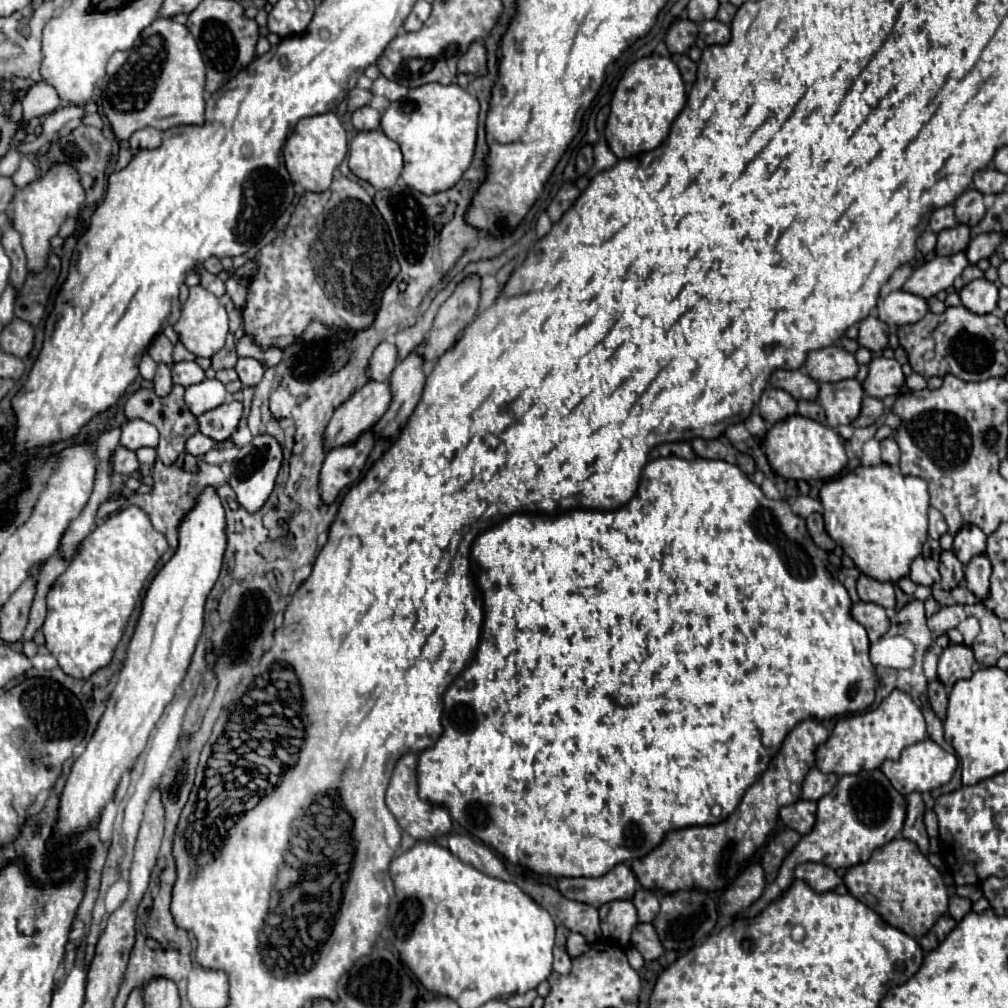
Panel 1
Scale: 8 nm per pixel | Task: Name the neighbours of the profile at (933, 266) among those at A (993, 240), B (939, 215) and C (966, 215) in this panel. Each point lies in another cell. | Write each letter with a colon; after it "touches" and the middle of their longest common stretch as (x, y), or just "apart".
A: touches (966, 258)
B: apart
C: apart

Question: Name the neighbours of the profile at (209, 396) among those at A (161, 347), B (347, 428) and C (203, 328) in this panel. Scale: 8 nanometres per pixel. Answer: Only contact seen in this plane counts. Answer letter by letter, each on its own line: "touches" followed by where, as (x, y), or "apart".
A: apart
B: apart
C: apart

